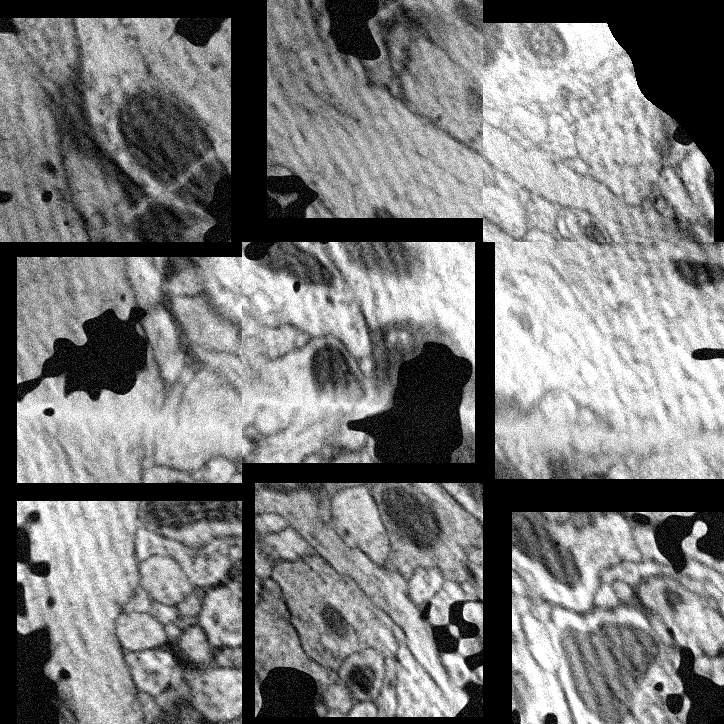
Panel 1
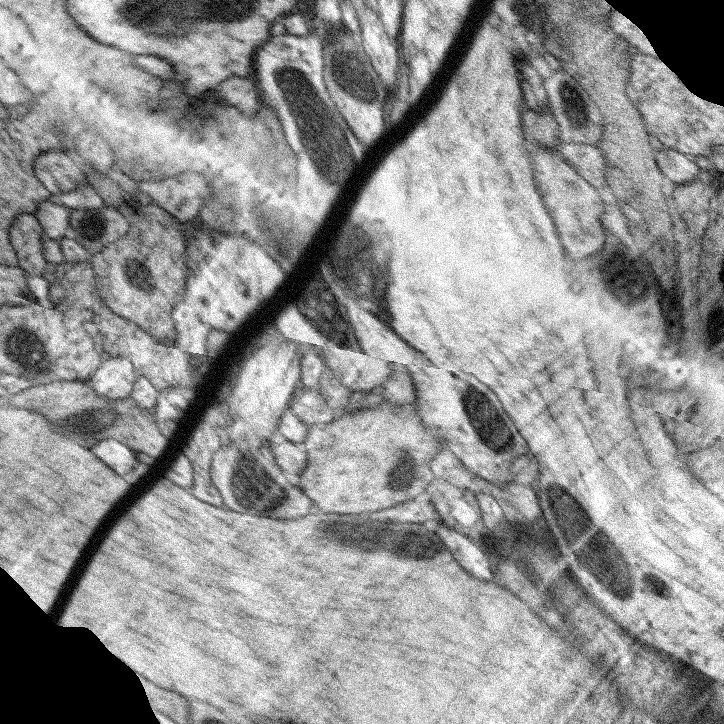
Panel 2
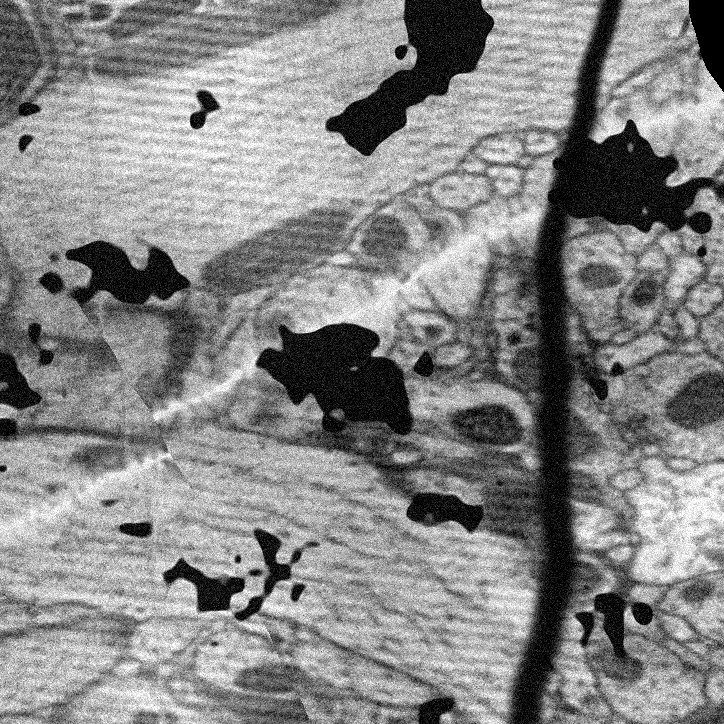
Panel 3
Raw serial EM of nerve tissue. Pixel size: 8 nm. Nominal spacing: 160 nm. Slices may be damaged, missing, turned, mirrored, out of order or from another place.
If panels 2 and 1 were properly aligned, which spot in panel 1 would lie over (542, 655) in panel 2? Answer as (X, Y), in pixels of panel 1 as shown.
(39, 214)

